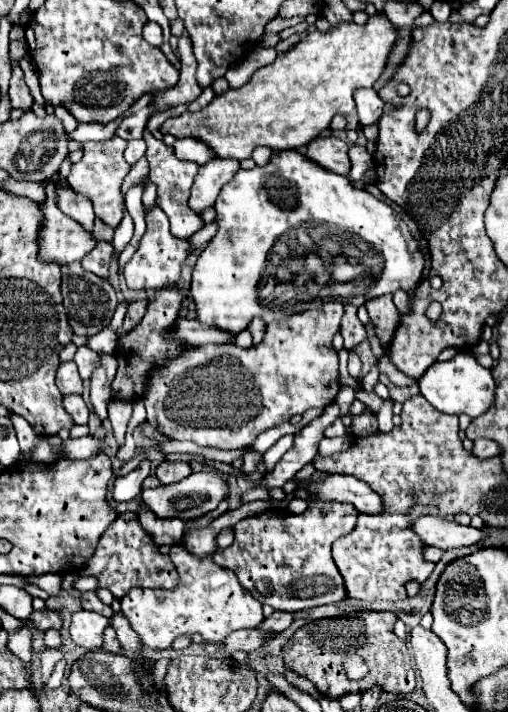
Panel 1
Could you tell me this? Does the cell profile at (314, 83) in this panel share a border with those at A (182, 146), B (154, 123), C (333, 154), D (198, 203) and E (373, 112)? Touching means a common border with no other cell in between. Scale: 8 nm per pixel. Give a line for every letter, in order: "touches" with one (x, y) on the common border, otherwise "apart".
A: touches (202, 142)
B: touches (167, 119)
C: touches (310, 141)
D: touches (228, 157)
E: touches (354, 91)

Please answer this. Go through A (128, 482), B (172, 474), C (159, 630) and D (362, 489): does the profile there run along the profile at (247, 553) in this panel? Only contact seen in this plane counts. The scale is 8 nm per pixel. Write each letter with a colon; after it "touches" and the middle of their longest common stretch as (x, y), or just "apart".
A: apart
B: apart
C: touches (237, 579)
D: touches (339, 501)

